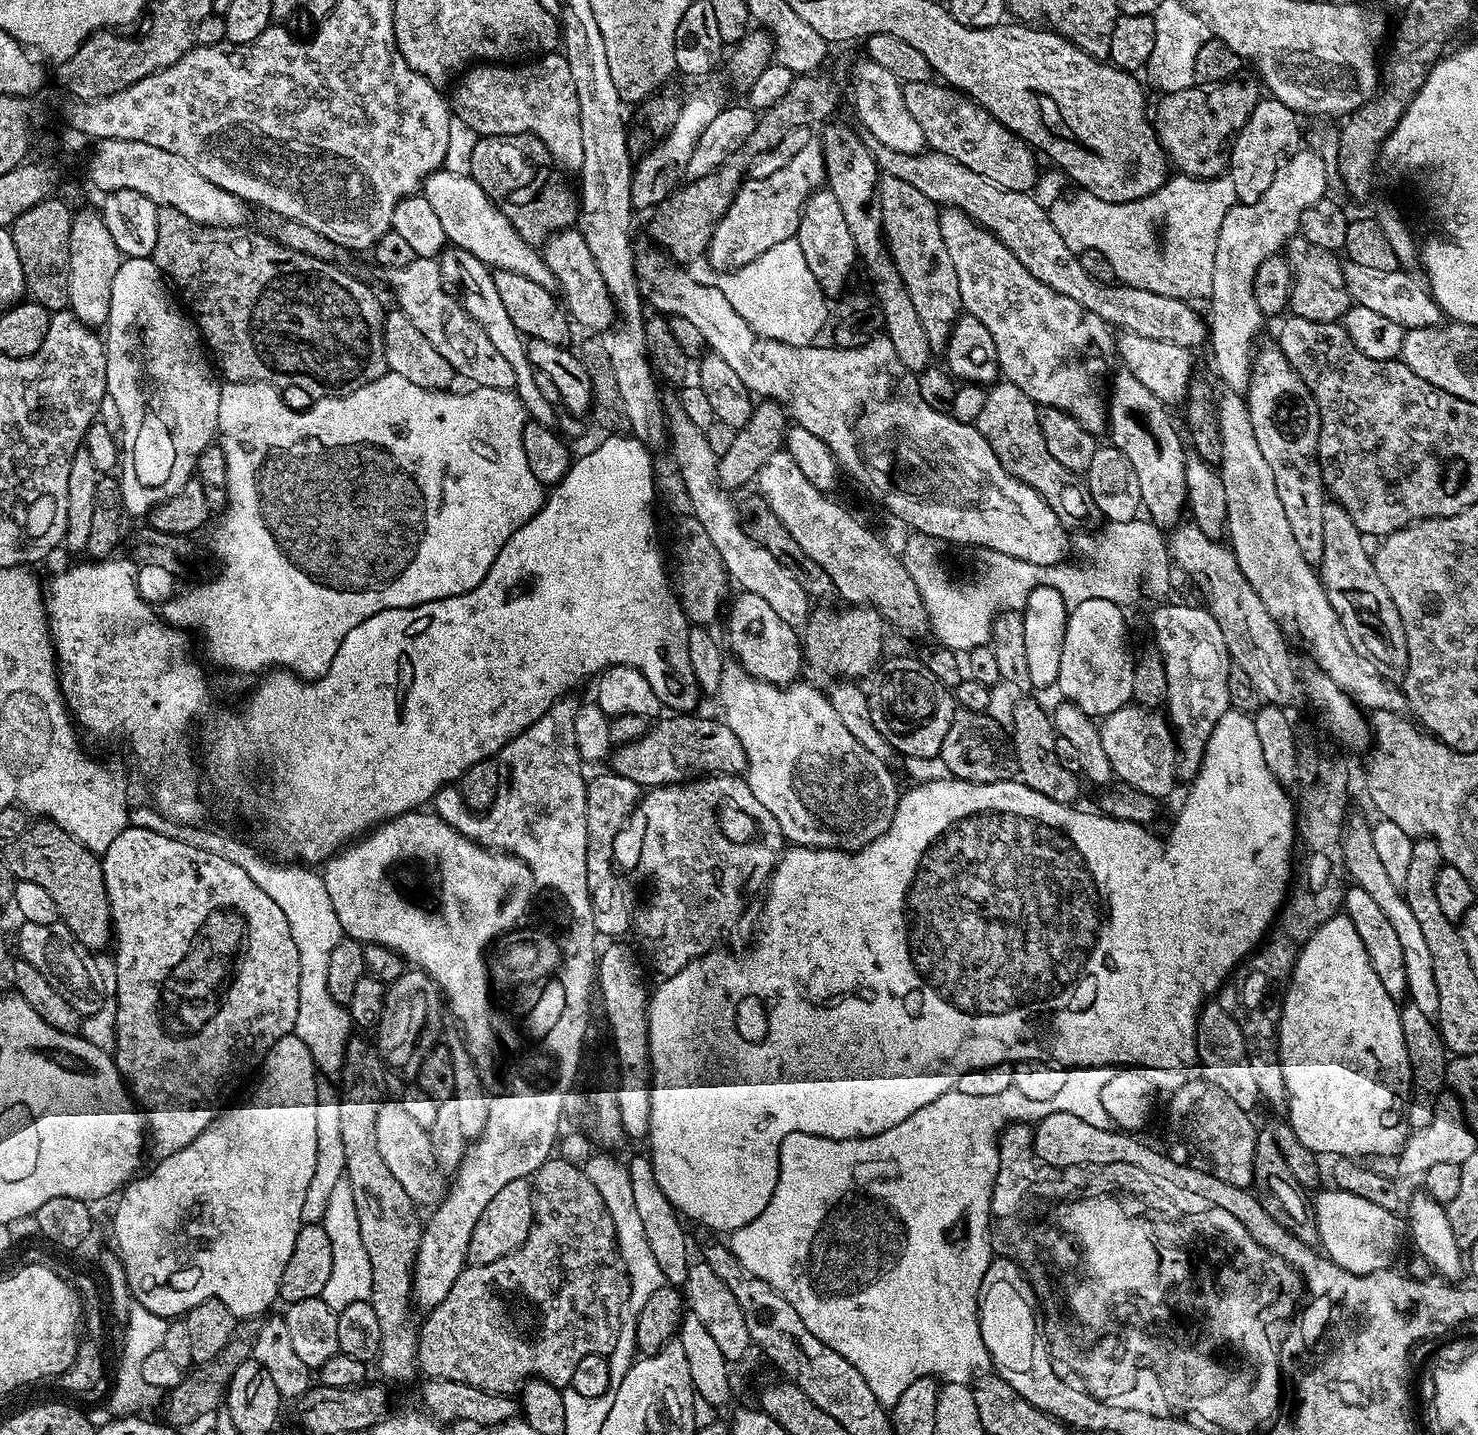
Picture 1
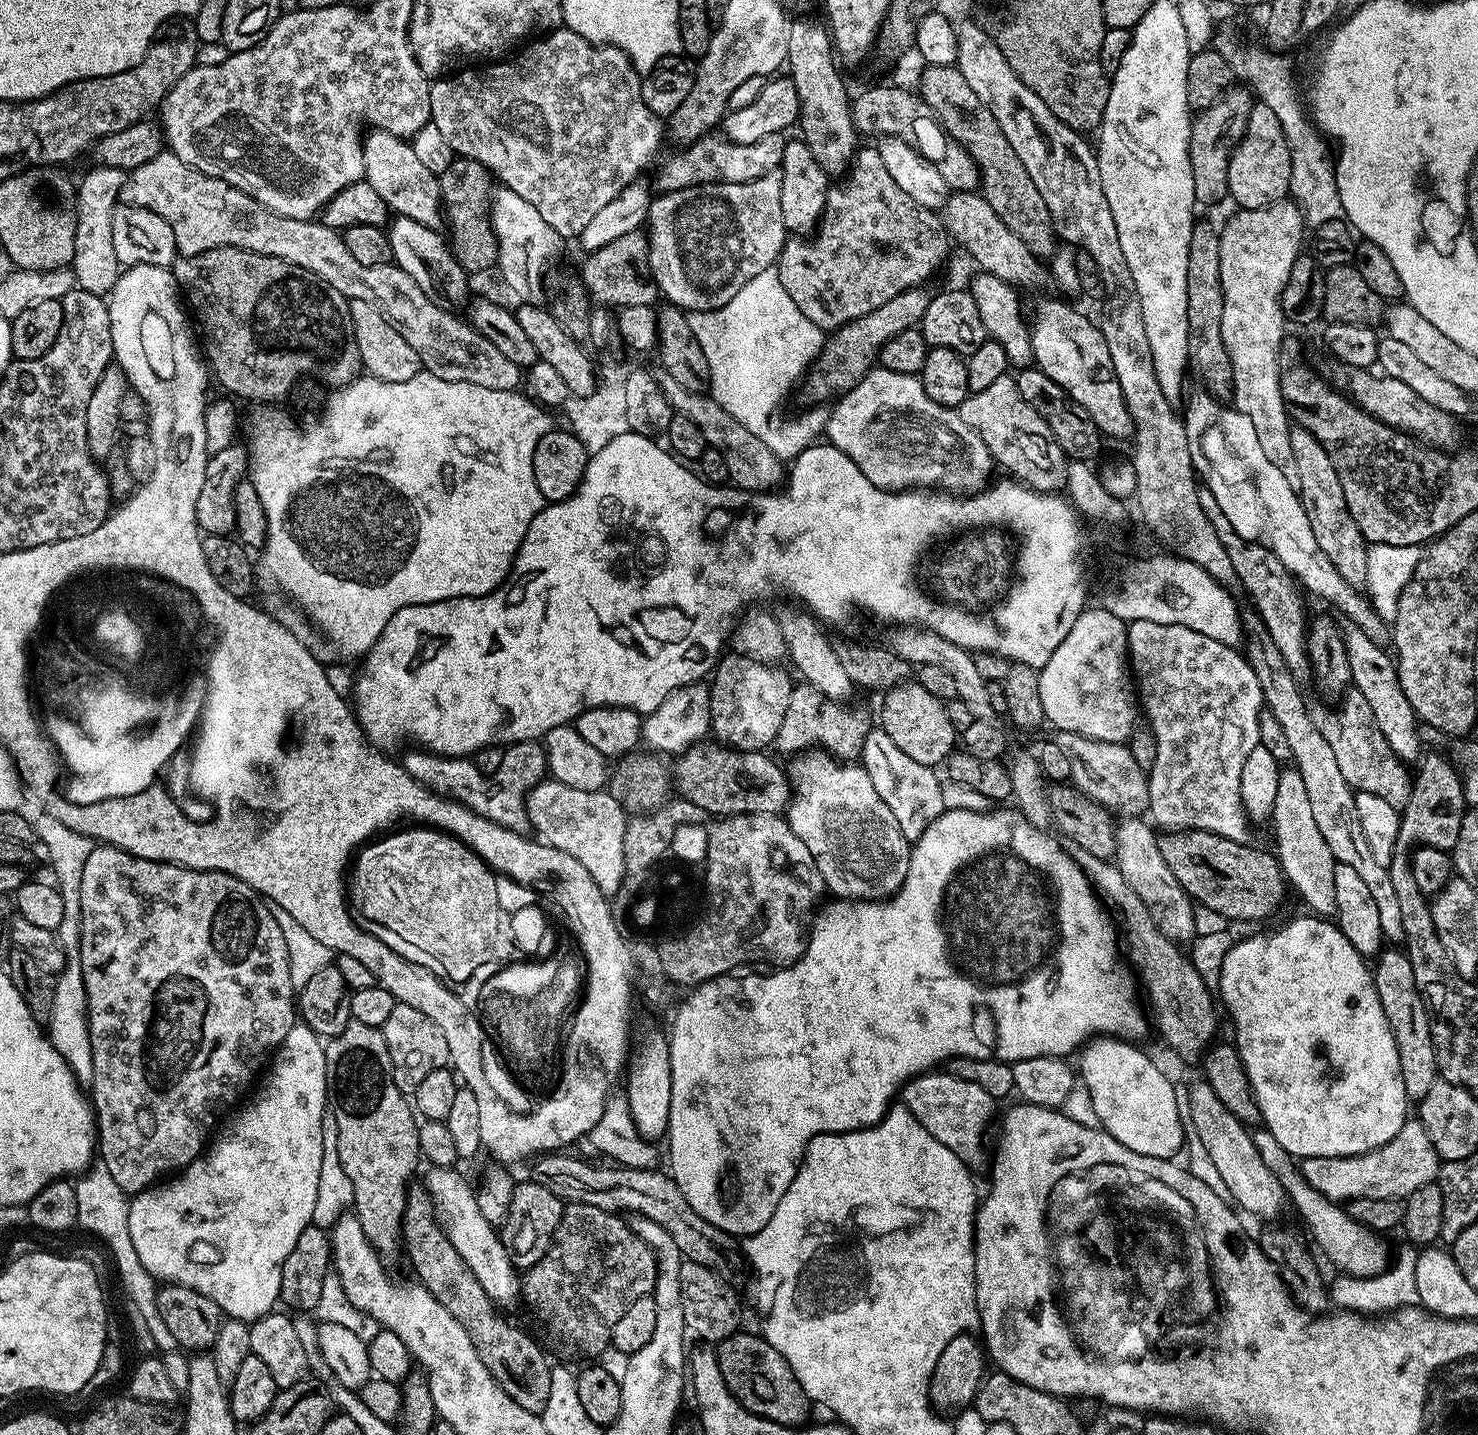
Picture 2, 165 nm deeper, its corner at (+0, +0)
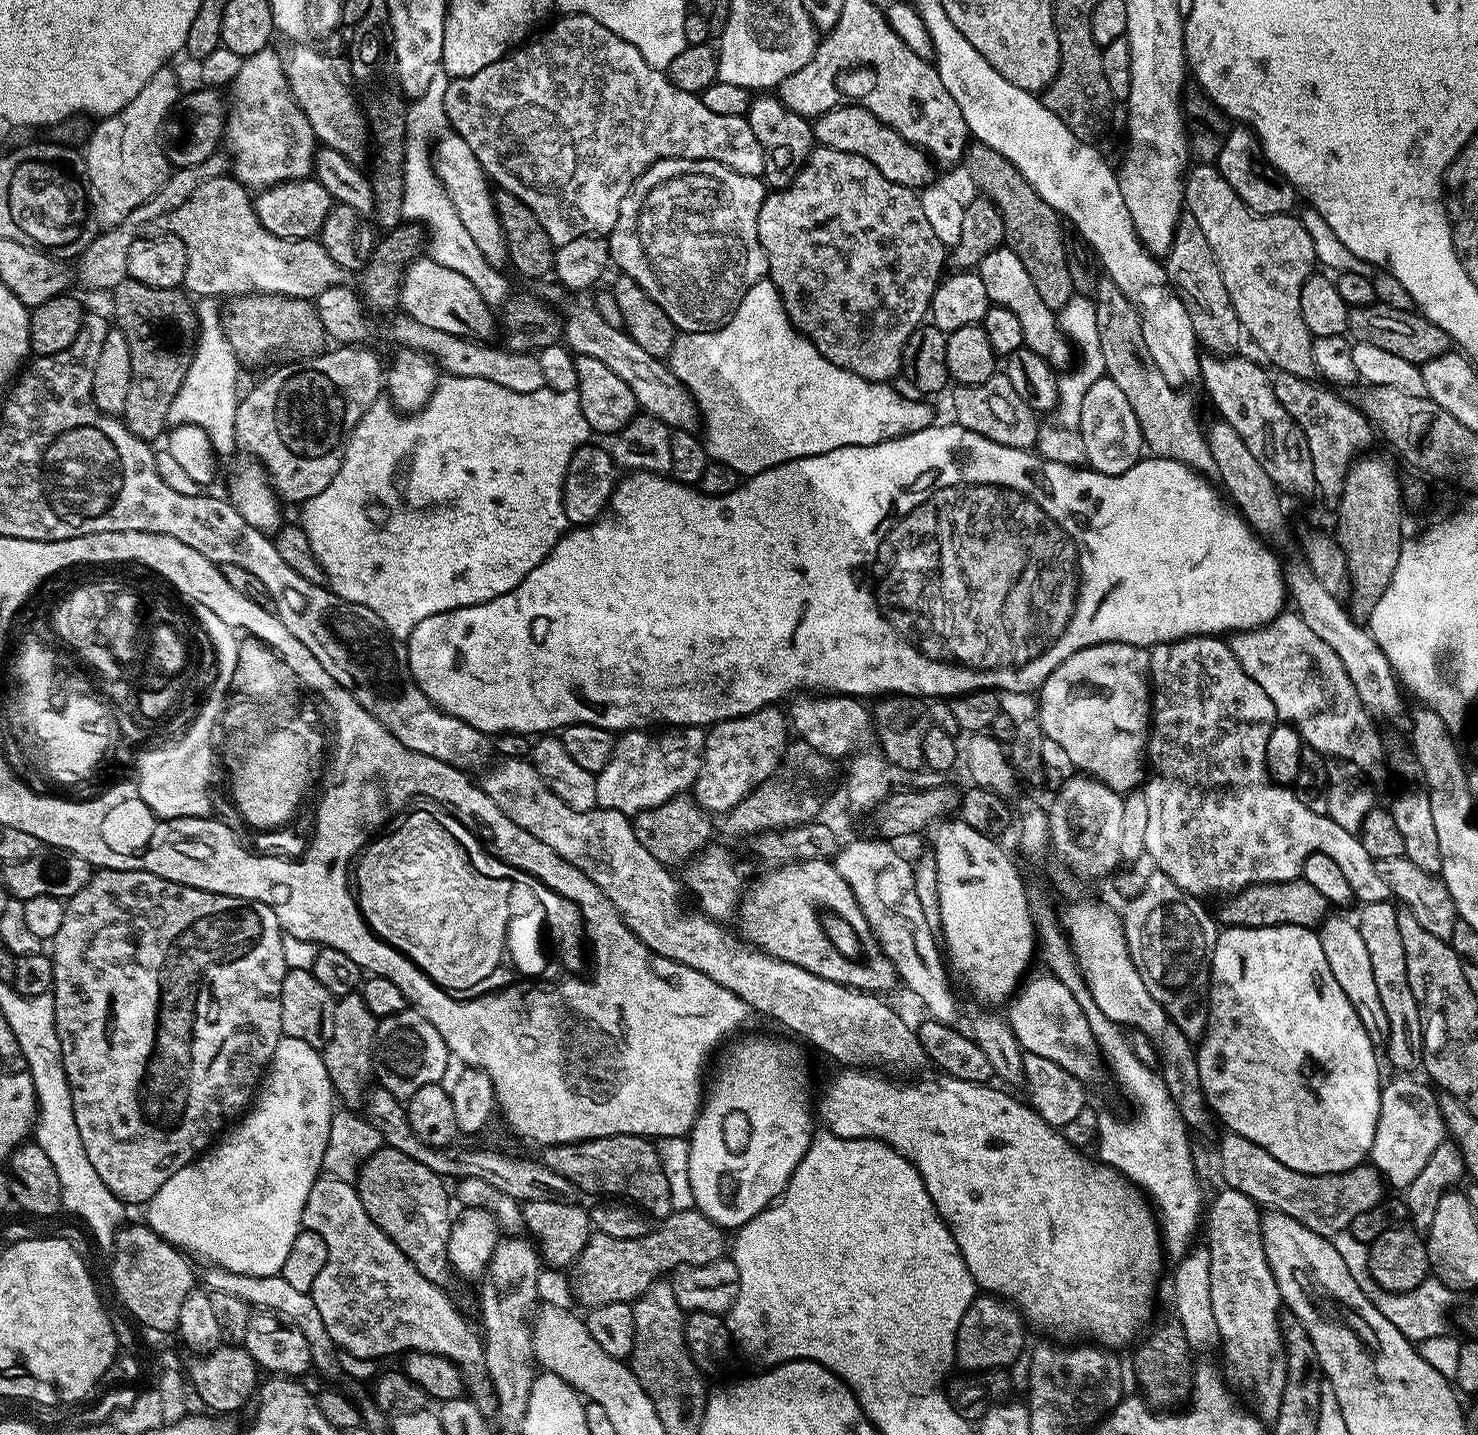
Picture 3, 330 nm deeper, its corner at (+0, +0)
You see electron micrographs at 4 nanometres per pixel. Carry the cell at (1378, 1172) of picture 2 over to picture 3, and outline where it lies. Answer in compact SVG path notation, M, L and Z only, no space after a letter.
M1228 1134L1225 1137L1220 1144L1220 1172L1224 1175L1223 1183L1227 1187L1246 1194L1250 1199L1255 1200L1257 1205L1267 1206L1269 1209L1282 1212L1302 1222L1302 1226L1314 1230L1320 1236L1331 1238L1336 1232L1348 1229L1350 1222L1354 1222L1354 1217L1362 1214L1362 1210L1370 1210L1385 1199L1386 1181L1375 1167L1361 1166L1351 1168L1349 1172L1331 1172L1329 1176L1311 1176L1302 1174L1298 1170L1290 1170L1290 1166L1282 1166L1282 1162L1274 1158L1274 1154L1250 1142L1250 1138L1242 1138L1235 1134Z

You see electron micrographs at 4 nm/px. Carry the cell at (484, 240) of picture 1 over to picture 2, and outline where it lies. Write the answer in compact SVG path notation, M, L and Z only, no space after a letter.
M372 130L362 140L364 146L364 175L370 186L378 190L389 209L399 215L409 216L423 224L435 225L436 211L442 208L440 181L437 173L431 172L414 154L411 143L407 139L395 136L389 132Z

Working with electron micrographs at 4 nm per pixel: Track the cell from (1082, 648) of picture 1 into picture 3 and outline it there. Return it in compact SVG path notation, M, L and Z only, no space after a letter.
M1095 644L1089 648L1078 650L1078 654L1070 654L1070 658L1066 658L1066 662L1062 662L1062 666L1058 666L1054 669L1050 674L1050 678L1046 678L1046 682L1038 689L1038 697L1040 696L1040 713L1038 710L1038 719L1040 722L1040 729L1044 731L1045 737L1054 742L1058 742L1058 746L1062 746L1062 750L1066 750L1066 755L1070 758L1073 769L1100 780L1110 790L1114 790L1121 794L1130 792L1133 788L1141 785L1142 772L1140 776L1140 767L1143 769L1146 764L1146 749L1150 731L1150 716L1148 713L1150 708L1148 653L1149 649L1130 646L1129 644Z

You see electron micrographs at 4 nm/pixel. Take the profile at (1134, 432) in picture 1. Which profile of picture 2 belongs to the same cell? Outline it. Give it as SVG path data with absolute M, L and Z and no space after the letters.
M1059 299L1040 300L1036 304L1036 321L1033 319L1030 324L1035 367L1054 378L1078 406L1086 409L1101 434L1127 441L1133 435L1132 419L1126 398L1122 398L1122 386L1118 386L1118 374L1114 374L1114 361L1110 358L1110 346L1106 346L1104 333L1095 319L1092 321L1078 309L1071 308L1067 299Z

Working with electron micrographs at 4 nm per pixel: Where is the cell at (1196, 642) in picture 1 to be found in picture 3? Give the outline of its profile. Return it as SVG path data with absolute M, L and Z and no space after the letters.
M1208 634L1185 636L1184 639L1173 640L1170 644L1153 644L1148 653L1148 675L1150 677L1150 731L1148 734L1148 746L1146 749L1146 764L1149 769L1152 767L1152 773L1150 773L1149 776L1147 773L1146 783L1143 785L1143 790L1146 794L1146 803L1148 804L1148 825L1146 826L1146 844L1144 846L1147 859L1151 861L1159 871L1164 872L1170 877L1170 879L1182 890L1186 890L1192 896L1197 898L1208 898L1208 895L1210 895L1211 892L1225 892L1224 894L1231 894L1240 891L1242 888L1249 888L1252 884L1273 884L1274 882L1282 882L1283 880L1295 880L1300 873L1303 873L1304 863L1310 854L1314 854L1315 852L1325 852L1326 854L1330 854L1330 858L1332 858L1334 862L1338 862L1338 866L1342 868L1342 874L1346 874L1346 882L1350 882L1353 897L1355 897L1357 901L1360 900L1359 903L1361 905L1372 903L1374 897L1377 900L1388 900L1390 896L1389 890L1386 884L1382 882L1381 878L1378 878L1378 872L1376 872L1374 866L1374 858L1367 852L1366 846L1363 844L1361 837L1347 832L1346 830L1342 830L1342 826L1338 826L1338 822L1334 822L1326 814L1321 814L1317 809L1309 808L1308 805L1296 795L1291 787L1281 786L1275 783L1272 777L1269 776L1268 763L1266 762L1266 742L1270 738L1273 727L1278 720L1276 711L1274 710L1274 702L1270 702L1266 690L1262 690L1262 686L1258 686L1258 682L1254 682L1254 678L1250 678L1250 674L1246 674L1246 670L1242 670L1242 666L1236 660L1236 655L1231 647L1229 647L1227 643L1223 644L1220 640L1223 639L1213 638Z

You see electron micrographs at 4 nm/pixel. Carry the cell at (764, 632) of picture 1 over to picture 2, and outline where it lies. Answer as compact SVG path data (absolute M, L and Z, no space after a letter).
M725 655L717 663L714 675L710 680L712 689L710 694L710 718L712 719L710 732L719 743L729 748L737 748L743 752L758 752L767 749L775 741L778 730L782 726L782 718L786 715L786 706L790 703L794 682L783 672L783 667L755 660L753 656L731 655Z

